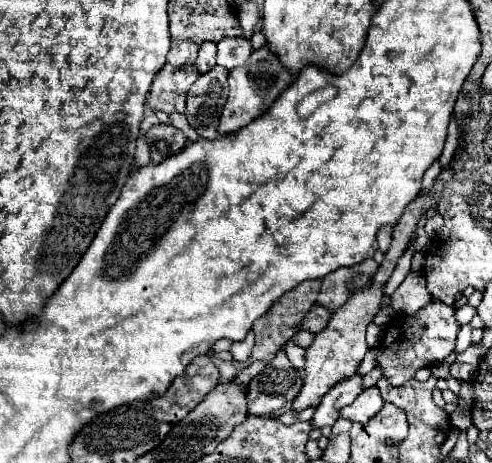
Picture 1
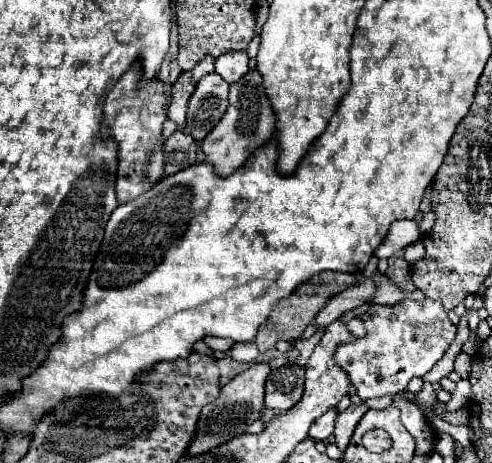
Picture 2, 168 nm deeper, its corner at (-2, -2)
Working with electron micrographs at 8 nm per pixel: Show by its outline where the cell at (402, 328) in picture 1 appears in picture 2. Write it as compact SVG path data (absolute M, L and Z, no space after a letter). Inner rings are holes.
M407 298L397 306L373 306L365 318L367 336L339 346L335 362L347 370L361 400L403 392L411 378L425 376L455 340L457 326L447 318L441 302Z

